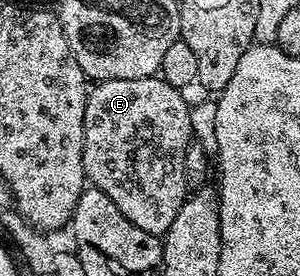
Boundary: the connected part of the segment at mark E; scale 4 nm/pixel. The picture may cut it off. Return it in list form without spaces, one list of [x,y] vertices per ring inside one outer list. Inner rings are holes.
[[[158,76],[104,80],[95,83],[86,94],[84,110],[84,170],[87,181],[98,188],[128,218],[136,222],[140,230],[159,238],[165,237],[168,226],[180,214],[180,206],[186,200],[186,152],[192,143],[194,131],[190,121],[191,105],[179,89],[168,86]]]

